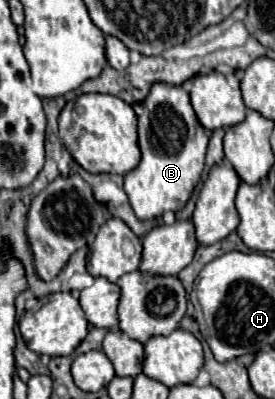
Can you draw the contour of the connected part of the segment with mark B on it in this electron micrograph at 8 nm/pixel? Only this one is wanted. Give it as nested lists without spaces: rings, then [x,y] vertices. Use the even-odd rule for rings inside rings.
[[[155,84],[147,100],[143,102],[143,108],[149,114],[149,130],[139,138],[143,158],[137,168],[125,174],[123,188],[129,196],[129,204],[137,220],[155,220],[169,210],[183,210],[183,206],[187,204],[205,166],[209,134],[197,122],[189,94],[183,90],[183,86]]]

